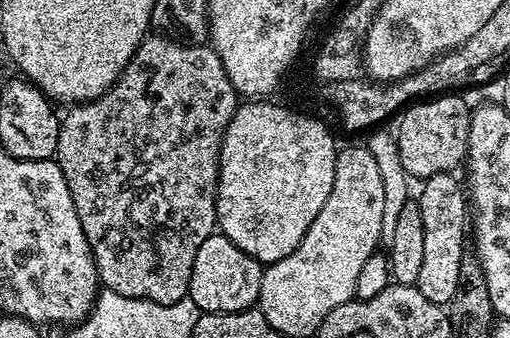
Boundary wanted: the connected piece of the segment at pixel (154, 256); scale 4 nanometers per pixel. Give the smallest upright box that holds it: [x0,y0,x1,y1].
[53,33,237,305]

